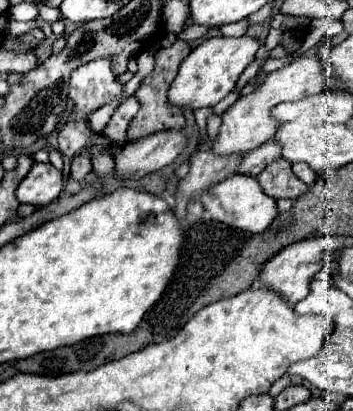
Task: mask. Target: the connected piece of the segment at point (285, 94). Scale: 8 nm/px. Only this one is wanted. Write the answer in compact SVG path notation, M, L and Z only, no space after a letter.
M304 55L298 57L296 61L284 65L282 69L272 71L264 83L260 85L260 89L240 97L224 115L222 115L222 125L218 131L218 137L212 143L214 153L218 155L230 155L230 153L248 153L252 149L256 149L258 145L270 141L276 131L278 131L278 121L272 117L272 109L282 103L282 101L296 101L296 99L304 99L306 95L314 95L320 93L328 87L328 77L322 71L322 57L320 55Z

